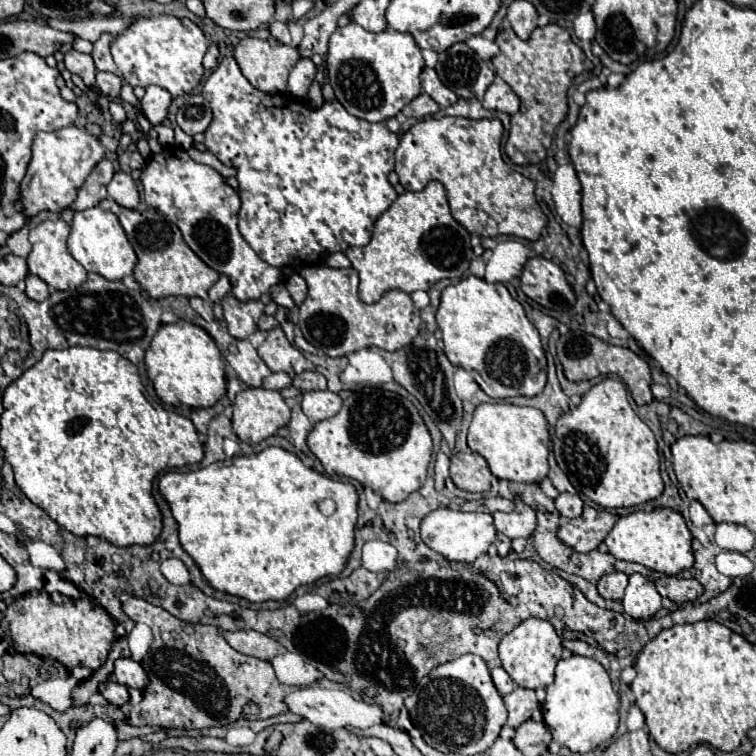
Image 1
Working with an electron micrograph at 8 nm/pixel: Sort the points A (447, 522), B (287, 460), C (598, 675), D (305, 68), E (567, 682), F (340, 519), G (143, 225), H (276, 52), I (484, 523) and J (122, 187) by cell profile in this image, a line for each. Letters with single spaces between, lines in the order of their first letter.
A I
B F
C E
D
G
H
J

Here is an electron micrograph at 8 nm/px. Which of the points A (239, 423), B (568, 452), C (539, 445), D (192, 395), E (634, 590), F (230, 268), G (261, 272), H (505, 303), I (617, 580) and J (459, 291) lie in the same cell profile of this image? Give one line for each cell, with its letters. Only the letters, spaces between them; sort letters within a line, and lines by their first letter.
A
B
C
D
E
F G
H J
I

